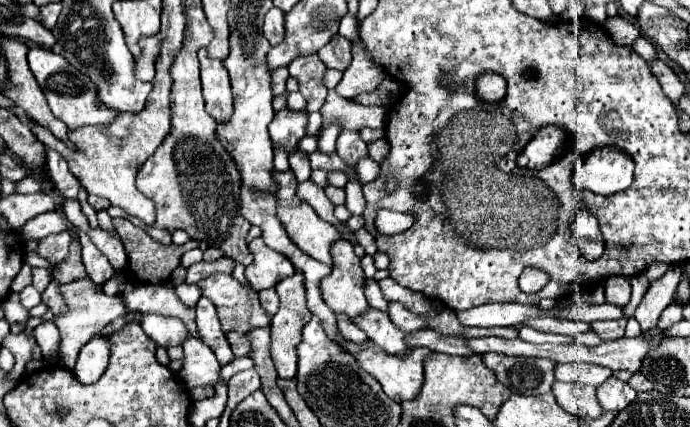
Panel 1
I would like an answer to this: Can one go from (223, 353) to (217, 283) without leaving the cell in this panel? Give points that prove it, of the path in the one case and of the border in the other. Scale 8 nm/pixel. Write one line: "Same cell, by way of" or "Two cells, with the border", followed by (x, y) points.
Two cells, with the border (202, 296), (209, 298), (214, 303), (214, 306), (217, 310), (218, 318), (221, 322), (222, 330), (226, 333)

